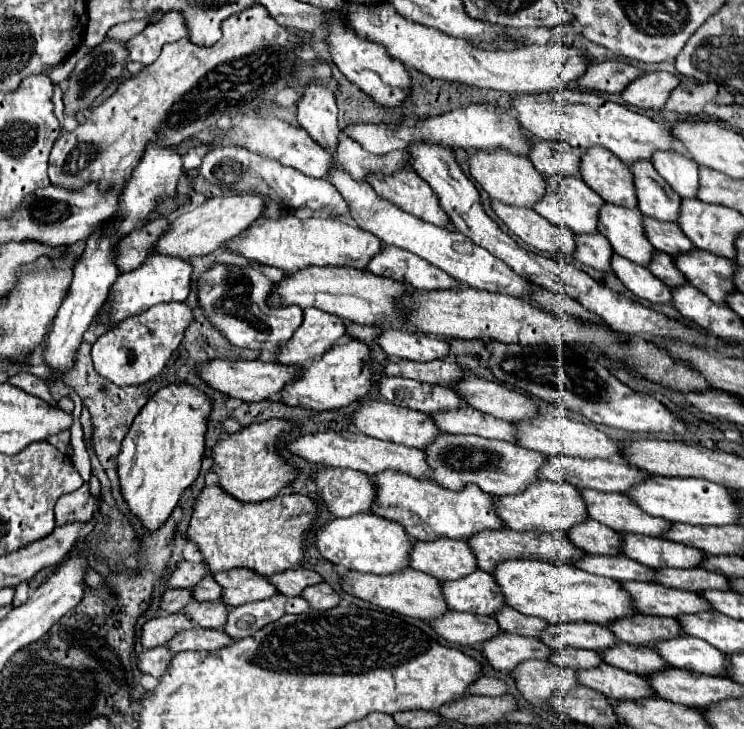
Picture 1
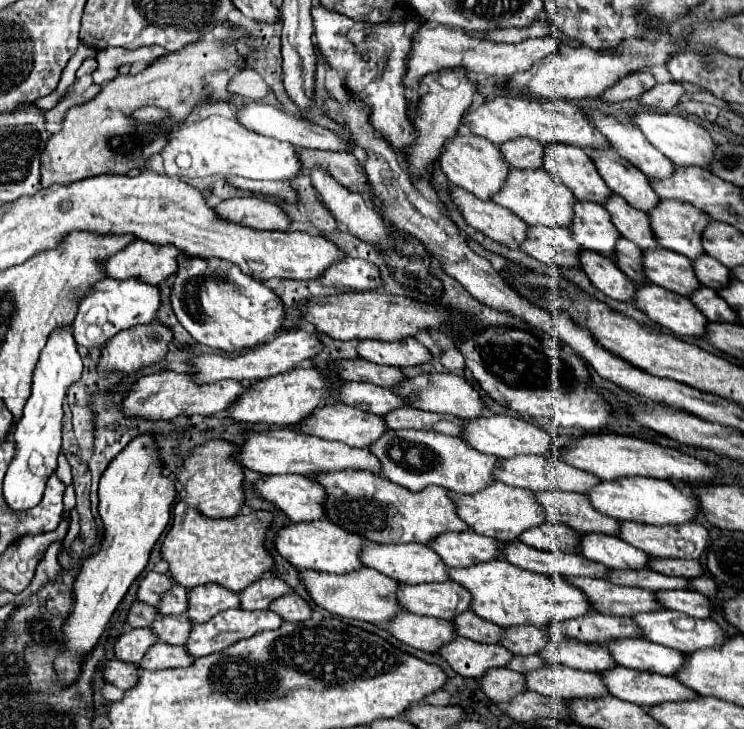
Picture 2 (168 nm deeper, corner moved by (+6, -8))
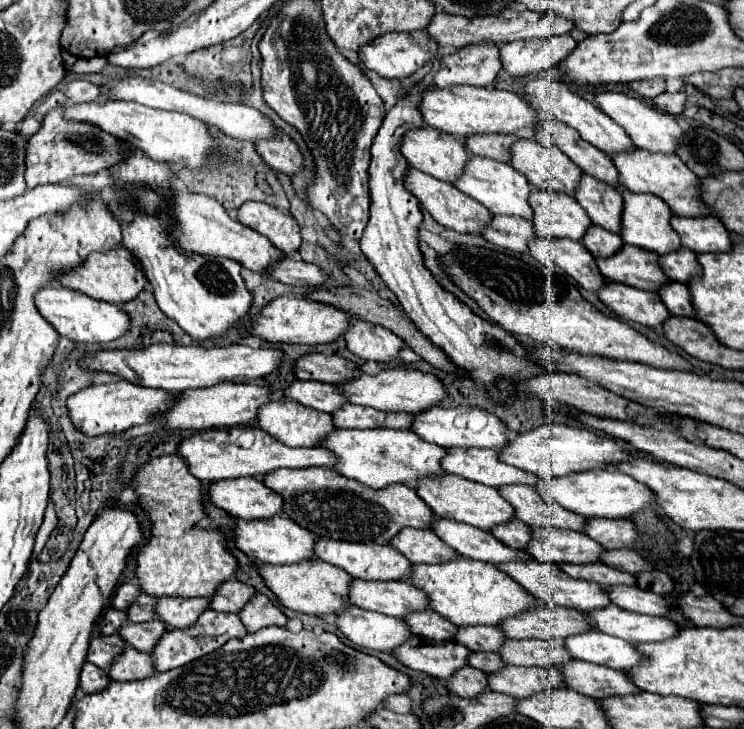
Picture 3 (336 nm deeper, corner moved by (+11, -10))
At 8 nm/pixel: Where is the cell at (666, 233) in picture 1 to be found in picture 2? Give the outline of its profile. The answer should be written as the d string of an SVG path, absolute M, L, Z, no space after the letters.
M611 193L607 197L607 201L603 203L603 207L609 211L611 215L611 221L613 225L617 227L617 231L633 241L635 245L639 245L641 249L647 249L647 247L653 247L657 245L653 241L653 233L649 233L649 219L647 219L647 213L631 207L621 195L617 193Z

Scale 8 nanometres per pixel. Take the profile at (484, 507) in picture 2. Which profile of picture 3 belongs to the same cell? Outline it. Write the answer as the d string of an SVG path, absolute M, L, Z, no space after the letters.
M444 475L442 479L440 477L438 479L420 479L416 483L416 491L426 501L426 505L432 507L432 511L438 517L468 523L472 527L480 527L482 531L492 531L492 527L508 523L514 517L512 505L500 495L498 489L476 483L476 481L468 481L458 475Z

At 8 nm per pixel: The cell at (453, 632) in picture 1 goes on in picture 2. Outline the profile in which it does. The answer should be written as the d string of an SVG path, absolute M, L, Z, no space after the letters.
M399 611L385 629L403 645L429 653L453 639L453 629L449 631L447 621L437 621L433 617L413 617L413 613L405 611Z

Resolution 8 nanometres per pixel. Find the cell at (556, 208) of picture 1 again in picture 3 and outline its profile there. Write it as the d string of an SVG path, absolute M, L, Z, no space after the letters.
M472 155L472 159L468 161L462 177L454 185L462 193L466 193L472 199L480 201L482 205L486 205L494 215L512 215L512 217L518 215L522 219L532 221L532 207L528 203L530 183L528 183L528 179L524 179L524 175L520 175L508 163L500 163L500 161L492 161L492 159Z

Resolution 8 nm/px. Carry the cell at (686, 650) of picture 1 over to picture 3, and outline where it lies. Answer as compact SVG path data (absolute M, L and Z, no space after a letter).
M600 631L572 635L564 639L564 645L568 647L574 659L590 661L620 671L630 671L644 659L640 657L640 651L632 643L616 639L612 635L604 635Z

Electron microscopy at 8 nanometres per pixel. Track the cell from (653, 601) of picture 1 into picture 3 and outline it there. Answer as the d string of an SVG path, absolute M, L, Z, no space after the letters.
M512 561L512 563L498 565L498 569L512 575L512 579L516 579L526 591L530 591L532 595L536 595L544 603L562 605L562 607L576 609L576 611L594 611L594 609L602 609L604 605L608 607L612 603L608 597L608 591L604 587L600 587L596 583L588 583L584 579L572 579L570 575L564 575L564 571L560 571L558 565L538 563L538 561L528 561L528 563Z

